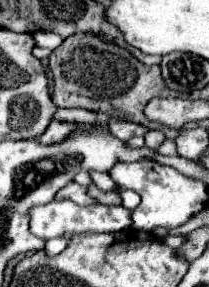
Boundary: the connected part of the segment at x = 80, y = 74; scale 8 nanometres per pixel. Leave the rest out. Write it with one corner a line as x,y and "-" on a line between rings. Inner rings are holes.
74,34
52,50
50,70
56,86
52,100
58,108
106,112
118,120
148,126
150,130
164,130
162,124
144,116
144,106
156,96
172,96
172,90
166,88
160,76
160,66
146,66
138,62
126,48
106,42
94,34

